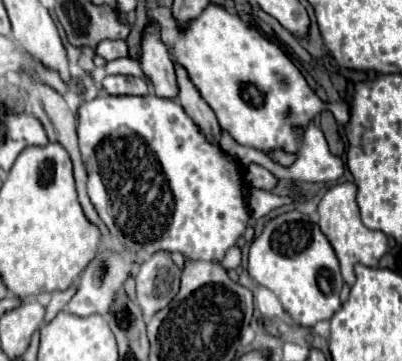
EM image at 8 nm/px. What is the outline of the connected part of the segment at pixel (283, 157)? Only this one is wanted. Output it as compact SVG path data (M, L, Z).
M275 148L275 150L269 150L269 152L265 152L275 164L279 164L279 166L283 166L283 168L289 168L289 166L293 166L295 164L295 160L297 160L297 152L287 152L287 150L283 150L283 148Z

